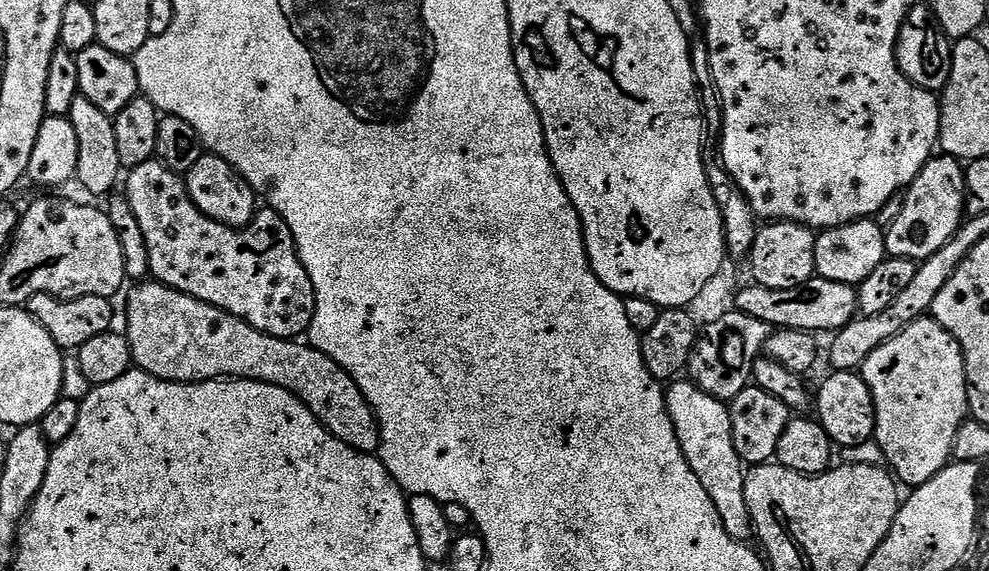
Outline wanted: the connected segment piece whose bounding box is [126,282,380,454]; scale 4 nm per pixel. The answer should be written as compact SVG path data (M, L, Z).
M151 282L136 288L128 300L128 344L132 347L132 359L141 372L148 372L159 380L174 380L178 384L190 384L202 380L235 378L257 380L276 384L293 394L318 417L321 424L339 438L343 444L360 452L375 453L380 446L380 421L362 390L352 380L352 375L322 354L311 344L299 339L284 340L280 336L268 336L250 326L245 320L230 315L222 308L196 300L185 292L169 288L167 284Z

